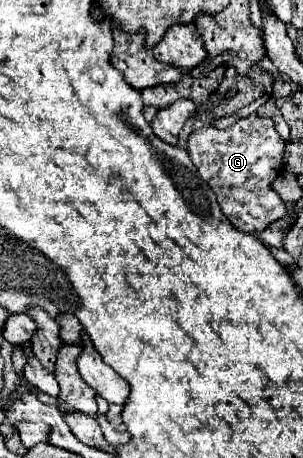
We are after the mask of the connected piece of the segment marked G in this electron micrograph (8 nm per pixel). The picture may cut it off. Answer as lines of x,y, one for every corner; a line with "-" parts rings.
258,114
242,118
226,130
200,128
188,138
188,154
198,174
214,190
230,224
246,234
260,234
272,222
286,216
286,204
270,188
272,180
282,170
284,146
286,142
274,130
272,118

